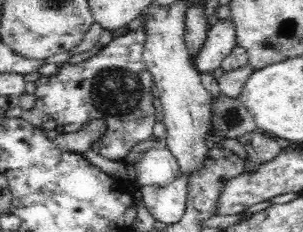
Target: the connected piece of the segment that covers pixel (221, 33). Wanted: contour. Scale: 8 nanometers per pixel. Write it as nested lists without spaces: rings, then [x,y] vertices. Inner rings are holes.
[[[218,20],[208,30],[200,53],[192,59],[191,64],[200,74],[213,74],[236,46],[236,30],[232,20]]]

